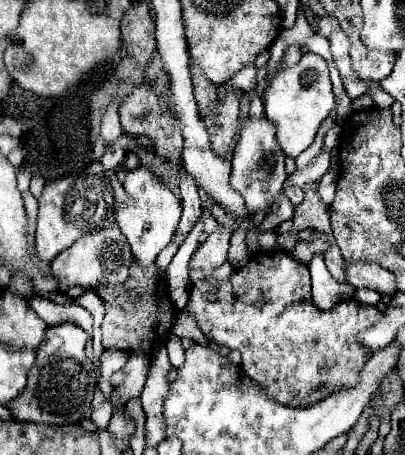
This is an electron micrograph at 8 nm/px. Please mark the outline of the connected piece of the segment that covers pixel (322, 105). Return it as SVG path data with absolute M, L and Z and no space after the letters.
M305 53L295 67L281 69L265 91L265 117L277 127L277 143L289 157L305 151L315 137L321 121L335 107L335 97L329 79L329 65L321 55Z

